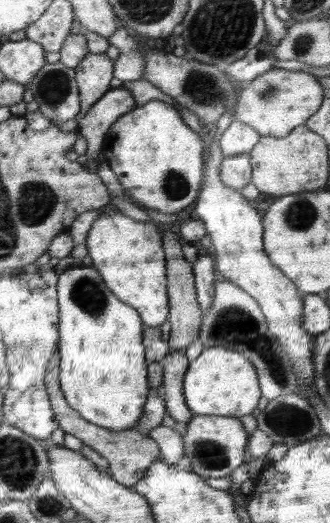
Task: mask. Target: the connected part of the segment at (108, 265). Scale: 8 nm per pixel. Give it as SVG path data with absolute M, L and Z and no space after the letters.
M120 211L108 213L92 223L85 244L94 268L99 270L111 292L135 306L143 316L144 325L159 328L168 317L169 295L166 293L162 241L154 224L137 221Z

